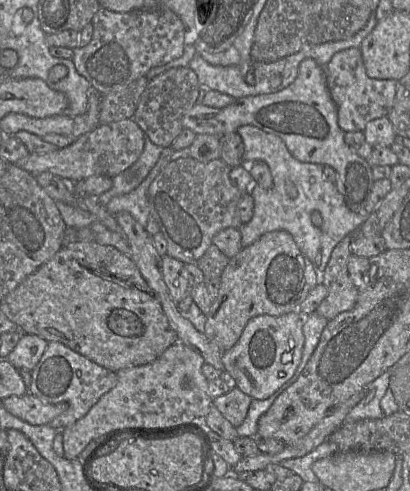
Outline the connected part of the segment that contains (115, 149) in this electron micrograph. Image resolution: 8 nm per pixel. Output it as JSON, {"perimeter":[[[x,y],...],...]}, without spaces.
{"perimeter":[[[124,119],[109,124],[99,124],[93,130],[74,139],[64,148],[42,154],[29,154],[21,163],[16,163],[27,172],[36,175],[49,172],[69,184],[91,176],[115,177],[132,166],[144,148],[144,132],[133,119]]]}

